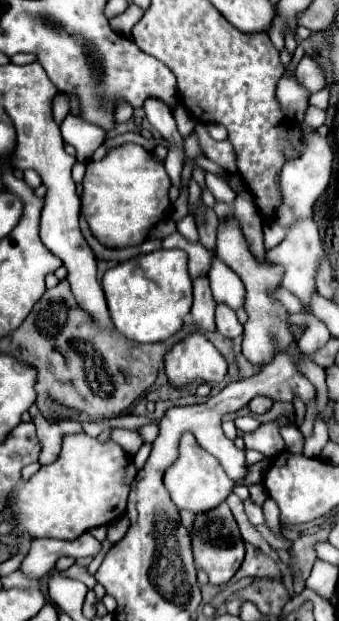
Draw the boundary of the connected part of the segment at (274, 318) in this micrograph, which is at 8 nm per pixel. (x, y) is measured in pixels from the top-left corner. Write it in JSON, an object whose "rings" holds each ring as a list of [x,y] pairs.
{"rings":[[[226,219],[226,221],[220,221],[220,227],[218,227],[218,243],[216,243],[216,253],[218,257],[234,271],[240,275],[240,279],[244,281],[246,285],[246,313],[248,313],[248,323],[244,325],[244,341],[242,341],[242,353],[246,355],[248,361],[252,361],[254,365],[266,365],[274,359],[274,343],[270,339],[276,337],[278,345],[280,347],[286,347],[288,343],[294,341],[288,325],[286,325],[286,309],[276,303],[268,291],[270,289],[276,289],[280,279],[282,279],[282,269],[280,267],[272,267],[268,263],[258,263],[250,249],[248,249],[248,243],[242,235],[242,229],[238,225],[236,219]]]}

